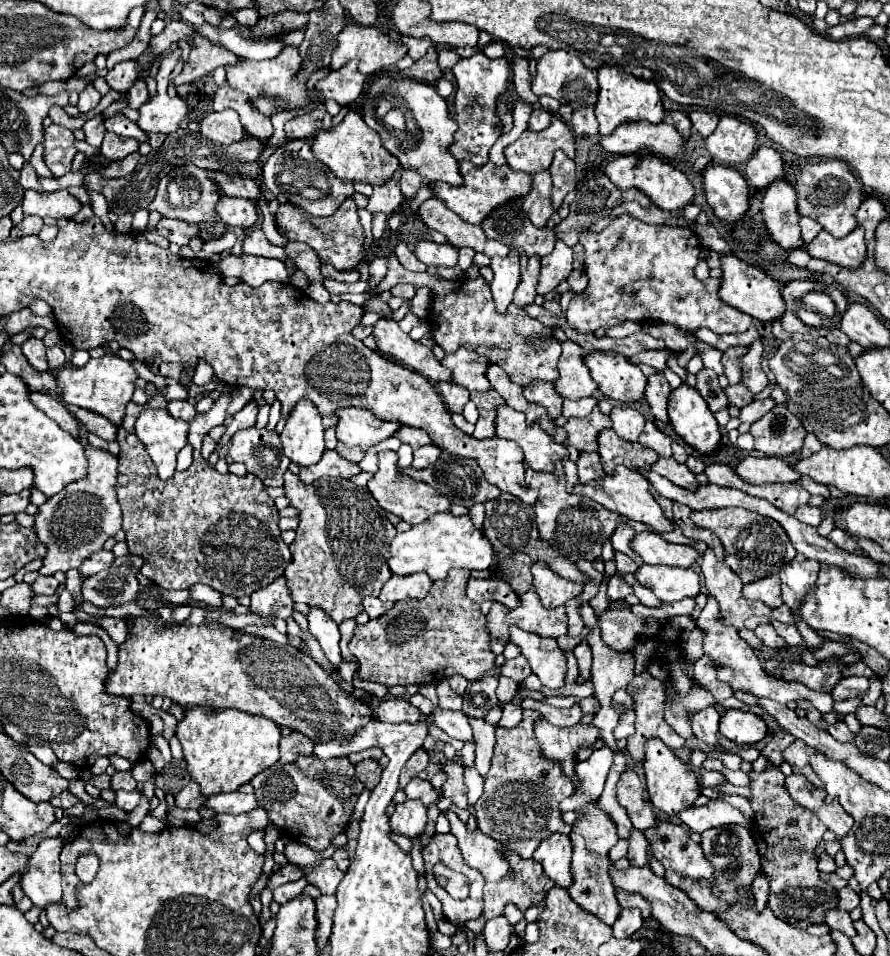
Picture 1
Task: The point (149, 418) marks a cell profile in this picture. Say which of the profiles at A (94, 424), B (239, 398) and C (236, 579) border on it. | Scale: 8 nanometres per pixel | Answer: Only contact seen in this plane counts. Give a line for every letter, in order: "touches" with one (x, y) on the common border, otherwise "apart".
A: apart
B: apart
C: touches (151, 459)

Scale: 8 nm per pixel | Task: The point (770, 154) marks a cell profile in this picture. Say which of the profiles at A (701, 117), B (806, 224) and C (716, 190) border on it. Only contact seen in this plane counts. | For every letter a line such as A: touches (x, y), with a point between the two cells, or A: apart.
A: apart
B: apart
C: touches (746, 181)

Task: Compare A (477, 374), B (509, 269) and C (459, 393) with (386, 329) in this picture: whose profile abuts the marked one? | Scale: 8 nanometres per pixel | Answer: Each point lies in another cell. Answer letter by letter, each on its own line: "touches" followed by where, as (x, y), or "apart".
A: touches (447, 368)
B: apart
C: touches (442, 381)

